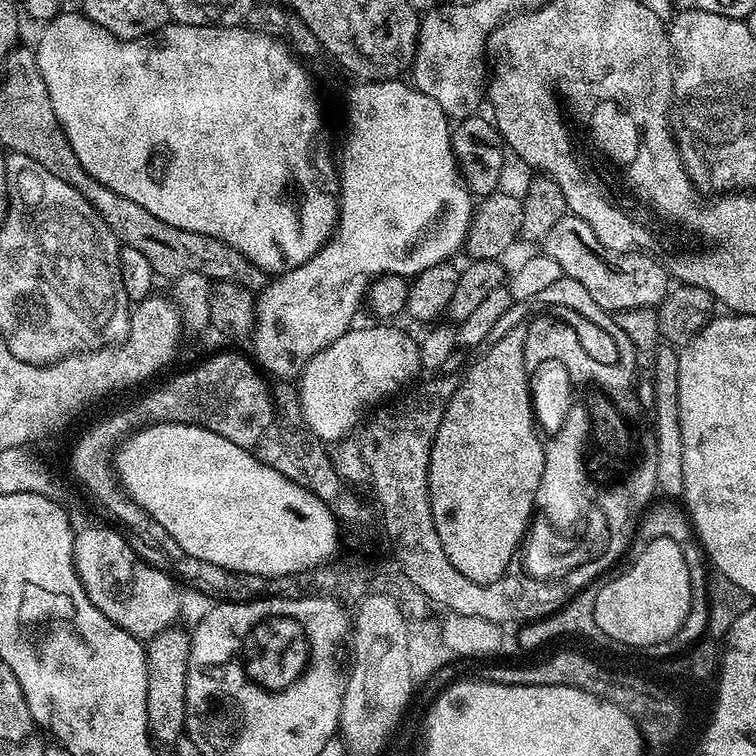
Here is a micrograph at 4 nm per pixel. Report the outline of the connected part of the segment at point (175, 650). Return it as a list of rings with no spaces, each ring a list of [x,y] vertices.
[[[179,628],[163,632],[147,641],[148,654],[148,694],[146,708],[148,731],[153,741],[172,744],[179,736],[185,735],[186,724],[186,680],[192,641],[189,633]]]

